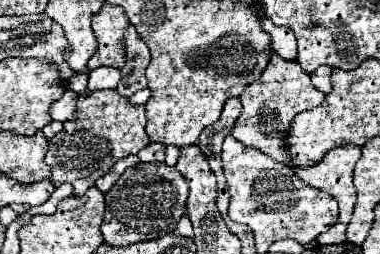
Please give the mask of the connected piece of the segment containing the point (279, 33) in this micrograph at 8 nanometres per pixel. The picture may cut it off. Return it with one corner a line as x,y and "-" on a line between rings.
261,17
261,27
271,37
273,51
277,51
283,59
291,59
293,61
295,55
297,55
297,43
295,43
295,37
293,37
291,29
277,27
267,17

